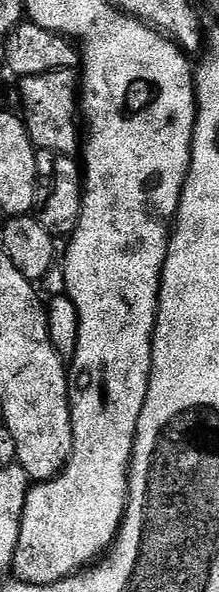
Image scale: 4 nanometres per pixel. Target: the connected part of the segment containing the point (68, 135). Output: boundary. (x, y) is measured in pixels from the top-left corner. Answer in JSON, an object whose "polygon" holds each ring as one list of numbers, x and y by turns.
{"polygon":[[61,69,19,79,19,99,23,102,22,118,36,148,78,156,81,151,81,91,72,69]]}

